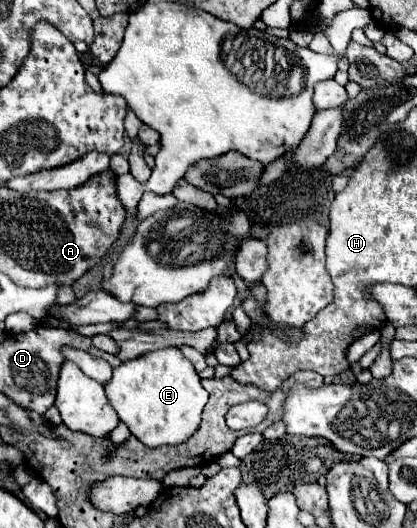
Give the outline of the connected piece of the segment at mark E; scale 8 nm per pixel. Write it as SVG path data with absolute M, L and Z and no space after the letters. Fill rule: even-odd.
M165 347L123 361L113 369L111 381L105 383L105 393L119 419L149 447L185 443L201 423L201 413L209 397L201 385L199 373L179 347Z

